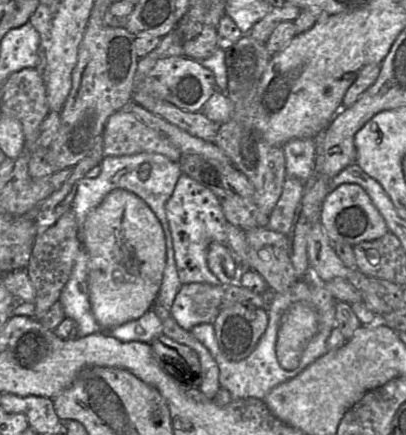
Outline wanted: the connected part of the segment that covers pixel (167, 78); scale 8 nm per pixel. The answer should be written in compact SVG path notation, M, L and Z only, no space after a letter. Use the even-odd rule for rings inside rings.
M172 56L157 61L148 74L151 88L161 99L189 112L201 111L203 105L217 90L211 70L186 56Z

